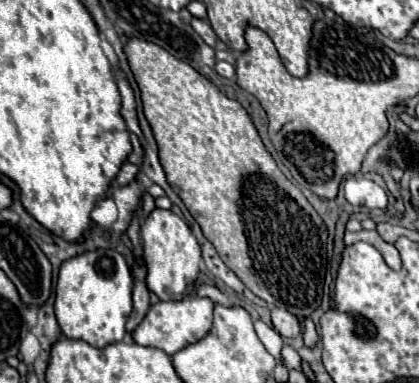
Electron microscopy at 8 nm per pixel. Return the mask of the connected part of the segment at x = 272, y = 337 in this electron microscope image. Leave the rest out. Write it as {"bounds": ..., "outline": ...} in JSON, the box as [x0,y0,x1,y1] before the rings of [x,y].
{"bounds":[255,320,283,364],"outline":[[[257,320],[257,322],[255,322],[255,332],[257,332],[259,340],[263,342],[263,346],[267,348],[267,352],[269,352],[269,354],[273,354],[273,358],[275,358],[279,364],[283,364],[283,356],[281,356],[283,338],[281,338],[273,328],[269,328],[267,324],[263,324],[261,320]]]}

